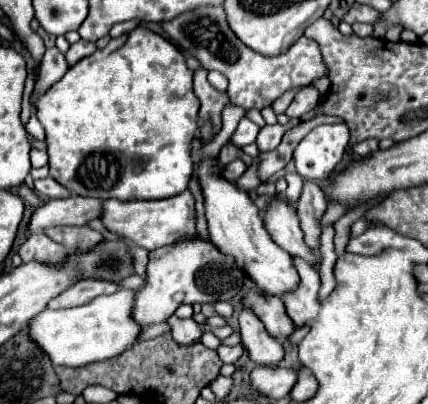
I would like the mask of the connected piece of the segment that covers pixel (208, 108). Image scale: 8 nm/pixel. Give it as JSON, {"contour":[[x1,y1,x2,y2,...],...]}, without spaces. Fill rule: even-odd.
{"contour":[[197,69,195,71,195,83,193,83,195,95,201,101,199,109,199,123,211,123,213,133,219,133,221,129,221,109,229,105,229,95,217,91,209,81,207,81,207,69]]}

